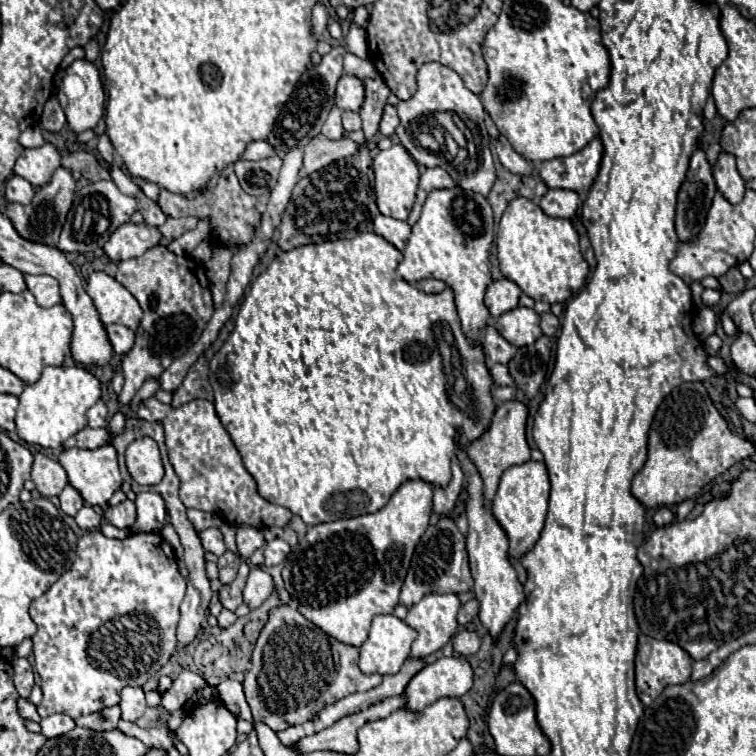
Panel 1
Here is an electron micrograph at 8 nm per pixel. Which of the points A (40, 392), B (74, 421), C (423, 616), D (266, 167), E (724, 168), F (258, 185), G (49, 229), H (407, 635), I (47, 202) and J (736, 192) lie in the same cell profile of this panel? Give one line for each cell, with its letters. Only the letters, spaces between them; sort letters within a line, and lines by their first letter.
A B
C
D F
E J
G I
H

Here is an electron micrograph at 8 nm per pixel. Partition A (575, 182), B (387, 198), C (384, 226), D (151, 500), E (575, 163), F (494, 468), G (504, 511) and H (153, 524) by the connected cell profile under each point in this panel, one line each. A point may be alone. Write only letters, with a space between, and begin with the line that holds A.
A E
B
C
D H
F
G

